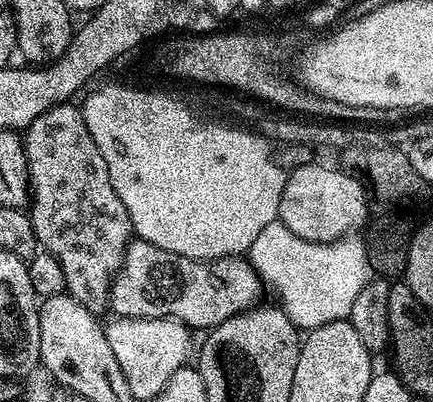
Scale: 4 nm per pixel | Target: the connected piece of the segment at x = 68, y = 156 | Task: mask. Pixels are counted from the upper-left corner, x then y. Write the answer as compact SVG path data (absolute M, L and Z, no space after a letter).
M73 103L56 105L39 115L39 119L35 119L29 128L24 130L23 144L37 244L44 252L59 259L59 267L63 267L65 293L74 297L93 314L101 315L104 309L110 308L109 292L115 275L121 269L125 249L134 236L127 207L123 207L123 199L119 199L119 195L115 195L115 187L111 187L107 163L103 163L103 155L99 155L99 147L95 147L95 139L91 139L91 131L87 131L87 123L80 108L76 104L73 106Z

